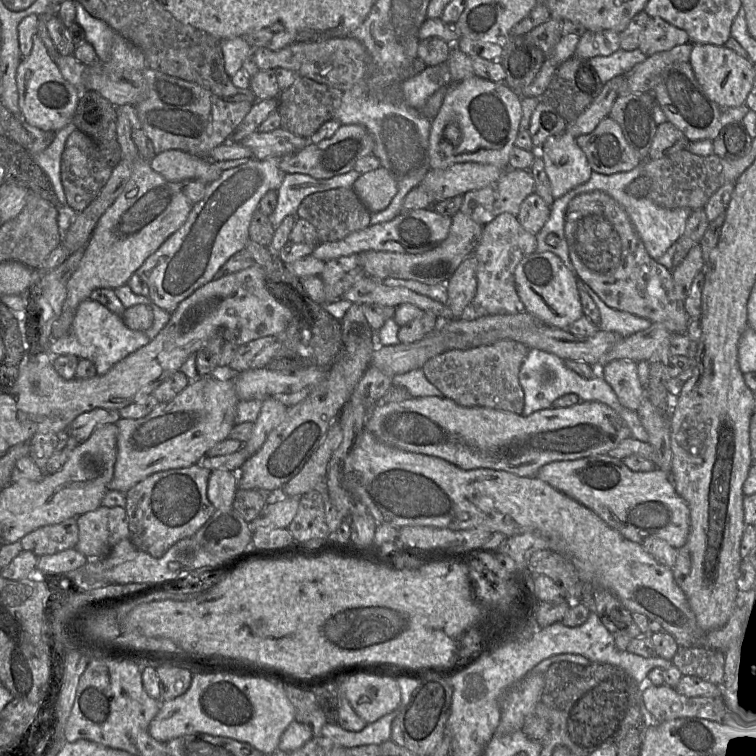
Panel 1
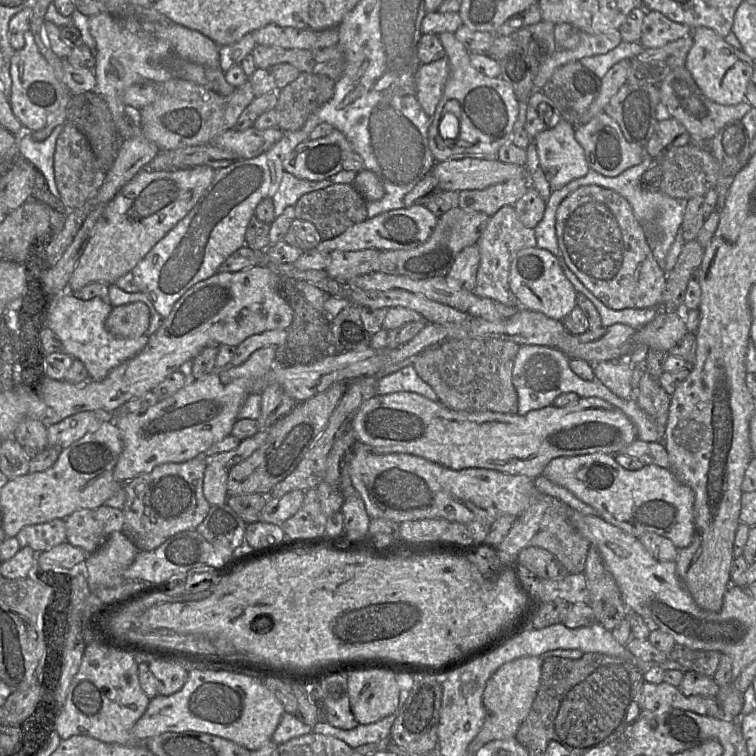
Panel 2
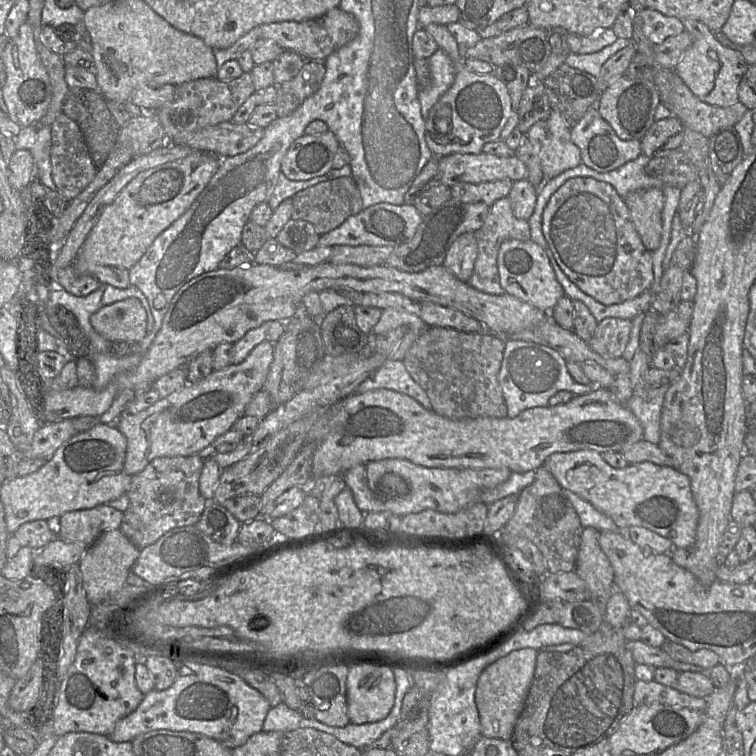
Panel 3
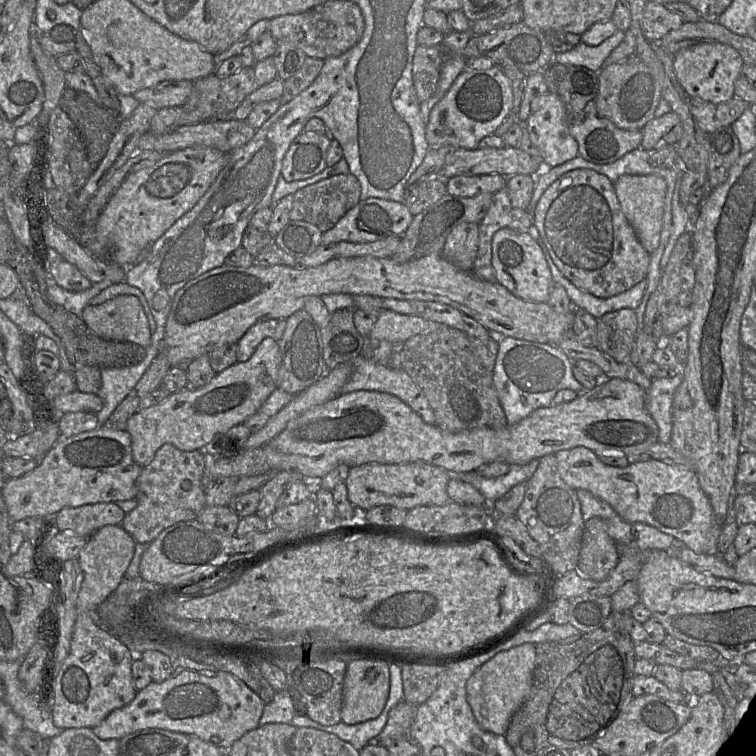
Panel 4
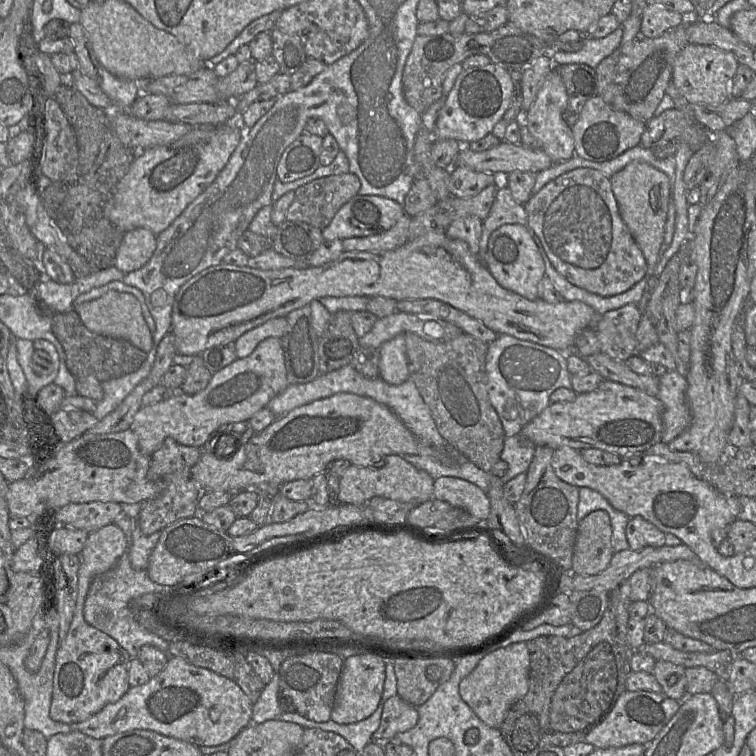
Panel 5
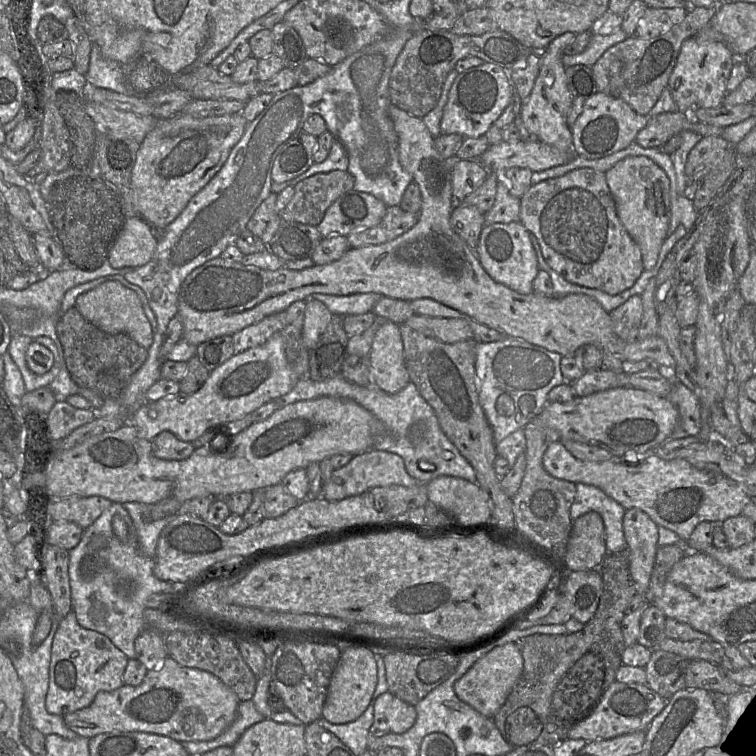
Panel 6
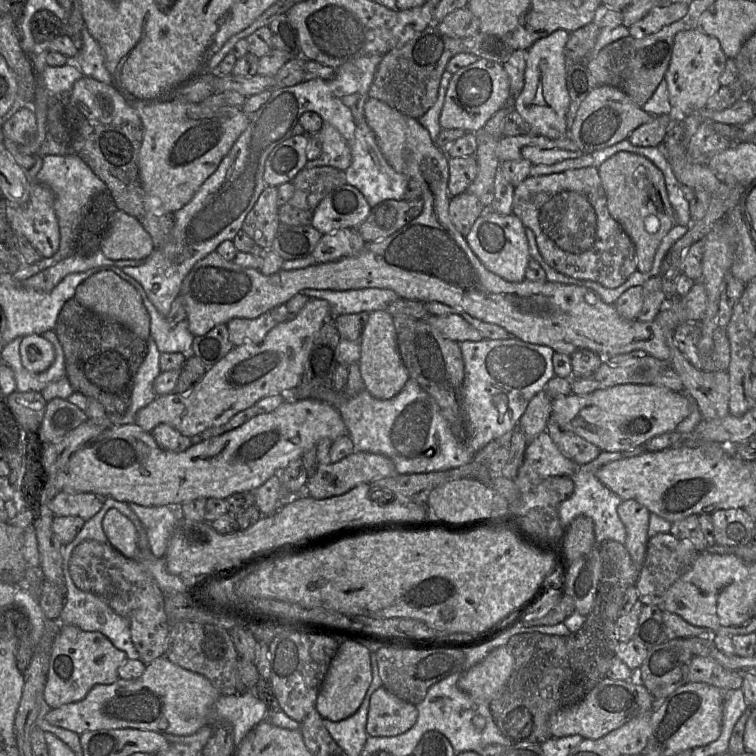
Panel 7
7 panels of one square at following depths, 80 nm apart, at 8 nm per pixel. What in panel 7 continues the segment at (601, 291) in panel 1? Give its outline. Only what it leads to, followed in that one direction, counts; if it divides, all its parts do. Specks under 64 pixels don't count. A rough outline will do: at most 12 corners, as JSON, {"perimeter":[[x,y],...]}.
{"perimeter":[[596,167],[528,176],[512,214],[547,264],[614,289],[637,270]]}

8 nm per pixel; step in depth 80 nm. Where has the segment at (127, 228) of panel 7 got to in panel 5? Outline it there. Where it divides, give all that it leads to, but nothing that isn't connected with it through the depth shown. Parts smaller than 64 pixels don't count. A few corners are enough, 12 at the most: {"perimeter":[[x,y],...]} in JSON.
{"perimeter":[[147,228],[124,232],[114,267],[123,273],[152,257],[157,235]]}

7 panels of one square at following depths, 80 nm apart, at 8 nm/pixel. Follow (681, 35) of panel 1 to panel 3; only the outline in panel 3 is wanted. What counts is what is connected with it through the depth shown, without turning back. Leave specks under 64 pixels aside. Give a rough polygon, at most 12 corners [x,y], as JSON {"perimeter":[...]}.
{"perimeter":[[642,10],[642,30],[654,45],[682,33],[681,19]]}

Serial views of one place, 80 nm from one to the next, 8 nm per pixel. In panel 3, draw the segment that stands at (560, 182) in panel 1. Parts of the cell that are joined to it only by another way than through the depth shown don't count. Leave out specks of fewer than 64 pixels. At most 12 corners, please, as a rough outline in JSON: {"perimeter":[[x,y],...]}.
{"perimeter":[[559,111],[527,132],[547,179],[582,163]]}

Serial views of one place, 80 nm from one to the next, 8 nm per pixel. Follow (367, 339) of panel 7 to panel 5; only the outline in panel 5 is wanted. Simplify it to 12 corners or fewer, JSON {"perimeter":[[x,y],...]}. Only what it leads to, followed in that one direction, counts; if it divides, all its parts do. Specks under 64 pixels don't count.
{"perimeter":[[404,334],[380,347],[379,377],[409,379]]}

